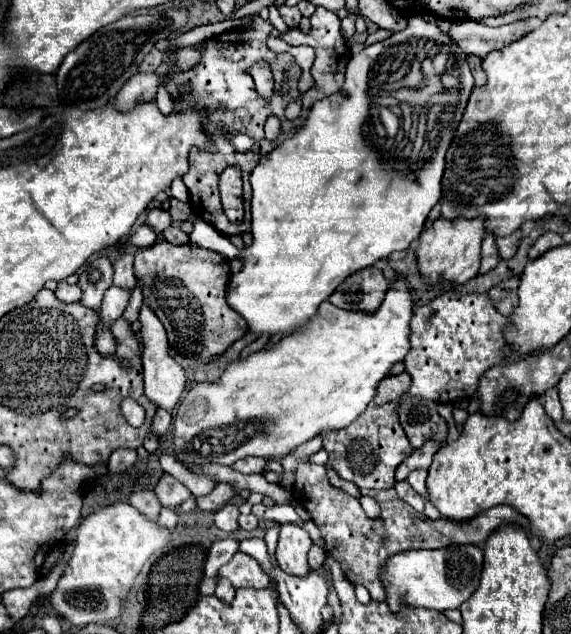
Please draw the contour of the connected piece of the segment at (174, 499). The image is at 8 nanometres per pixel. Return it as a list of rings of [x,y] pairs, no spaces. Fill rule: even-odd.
[[[166,472],[160,476],[160,480],[158,480],[154,492],[156,492],[156,496],[160,498],[162,506],[170,506],[170,508],[182,504],[186,498],[192,496],[192,492],[190,492],[184,484],[180,484],[174,476],[170,476],[170,474],[166,474]]]

